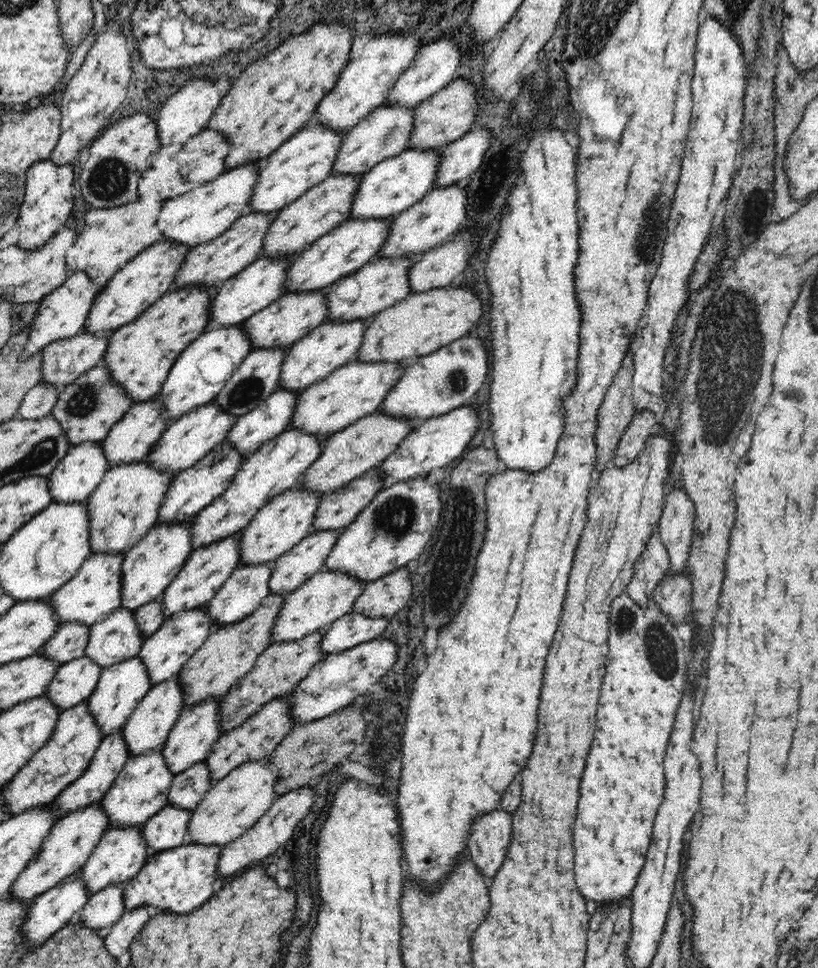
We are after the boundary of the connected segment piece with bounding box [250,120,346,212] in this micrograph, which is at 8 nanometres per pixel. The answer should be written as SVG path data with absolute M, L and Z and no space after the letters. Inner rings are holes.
M314 120L286 140L280 148L265 159L264 168L261 170L260 178L254 186L252 200L250 200L251 211L282 210L286 205L300 198L307 190L332 175L345 134L346 132L342 129L334 129L328 123Z

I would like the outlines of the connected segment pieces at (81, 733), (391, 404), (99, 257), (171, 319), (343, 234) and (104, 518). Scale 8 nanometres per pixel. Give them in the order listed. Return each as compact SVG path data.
M88 701L62 710L50 740L32 755L2 789L9 816L56 800L63 790L74 784L74 780L84 776L104 737L100 723L88 707Z
M472 334L461 336L447 345L421 356L418 364L404 372L400 383L386 396L379 412L406 416L420 422L437 417L462 405L472 405L488 379L490 354L482 338Z
M178 144L178 148L176 148L172 154L176 156L178 172L183 174L182 180L176 180L176 178L174 178L174 184L170 186L170 188L172 188L172 192L170 192L170 194L156 192L156 190L152 190L152 186L148 188L148 184L146 184L146 190L144 190L144 194L142 194L142 192L140 192L140 180L138 180L139 196L136 200L112 208L92 208L87 213L85 217L87 219L87 227L79 233L78 238L76 238L76 242L74 242L71 248L66 252L66 269L68 269L68 272L86 271L86 273L96 281L96 283L106 283L110 281L112 276L114 276L116 272L118 272L118 270L120 270L129 260L132 260L135 256L138 256L140 252L146 250L146 248L162 239L162 229L160 229L160 225L158 225L158 216L160 216L160 212L162 212L164 202L167 202L170 199L176 199L191 190L189 182L184 180L184 176L186 176L184 174L188 174L188 172L190 172L190 164L192 164L190 156L192 156L193 153L182 150L183 144L181 145L182 147L180 148L180 144Z
M204 283L174 287L132 322L112 332L108 342L108 350L106 350L106 356L104 356L102 363L111 369L115 380L127 388L129 396L133 398L135 403L158 396L180 353L210 327L210 306L212 306L215 290L216 288L206 286Z
M394 216L367 219L352 217L340 223L328 234L315 240L293 260L286 280L287 292L324 290L325 287L335 283L339 278L368 264L384 248L386 240L390 236L390 230L392 230L393 218Z
M149 462L112 466L96 490L89 504L90 541L94 553L126 554L158 521L163 501L177 473L156 470Z

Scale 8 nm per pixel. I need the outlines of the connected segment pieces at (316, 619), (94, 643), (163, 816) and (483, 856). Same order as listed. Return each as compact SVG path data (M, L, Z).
M340 569L324 570L312 575L303 582L296 590L286 595L286 602L276 618L276 626L272 630L273 643L284 642L284 640L300 640L308 633L317 630L325 630L335 620L350 613L354 608L354 602L364 592L366 582L360 577L354 577Z
M120 607L91 624L88 658L107 667L138 657L146 639L134 614L128 607Z
M168 803L148 819L142 826L149 845L148 858L160 850L165 851L185 845L192 814L192 809Z
M494 812L482 818L470 834L470 858L478 872L492 880L502 868L510 840L512 840L512 816L506 812Z

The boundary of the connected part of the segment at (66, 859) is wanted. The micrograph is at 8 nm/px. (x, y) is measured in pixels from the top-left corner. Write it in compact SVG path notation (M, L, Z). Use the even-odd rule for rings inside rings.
M102 799L77 808L62 817L51 828L39 852L12 886L12 890L10 890L12 895L22 901L30 902L42 892L46 892L46 890L54 888L56 884L60 884L62 880L66 880L70 874L77 872L86 865L87 859L109 828L108 824L110 824L110 817L104 811Z

